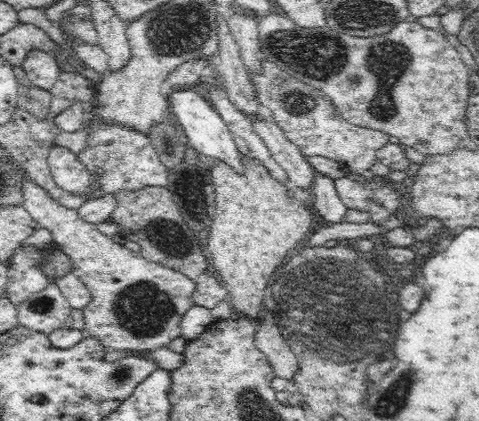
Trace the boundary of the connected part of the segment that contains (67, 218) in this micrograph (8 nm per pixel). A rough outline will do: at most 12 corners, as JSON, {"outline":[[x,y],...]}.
{"outline":[[25,181],[23,208],[89,289],[110,350],[181,336],[195,282]]}

